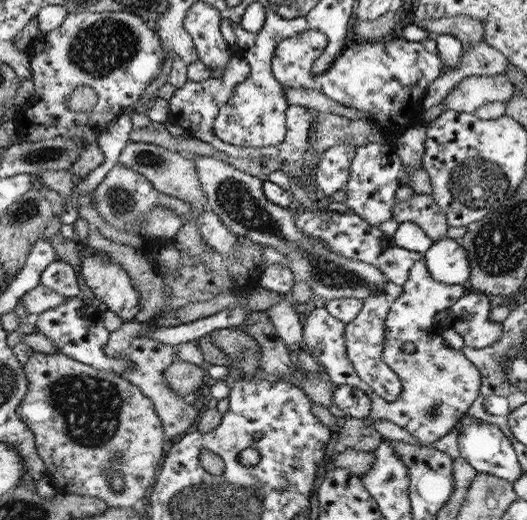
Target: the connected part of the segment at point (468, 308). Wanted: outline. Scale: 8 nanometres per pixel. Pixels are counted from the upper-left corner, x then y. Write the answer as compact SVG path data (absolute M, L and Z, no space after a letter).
M469 289L448 308L447 322L463 338L465 346L485 348L499 339L503 324L489 319L495 304L493 297Z

